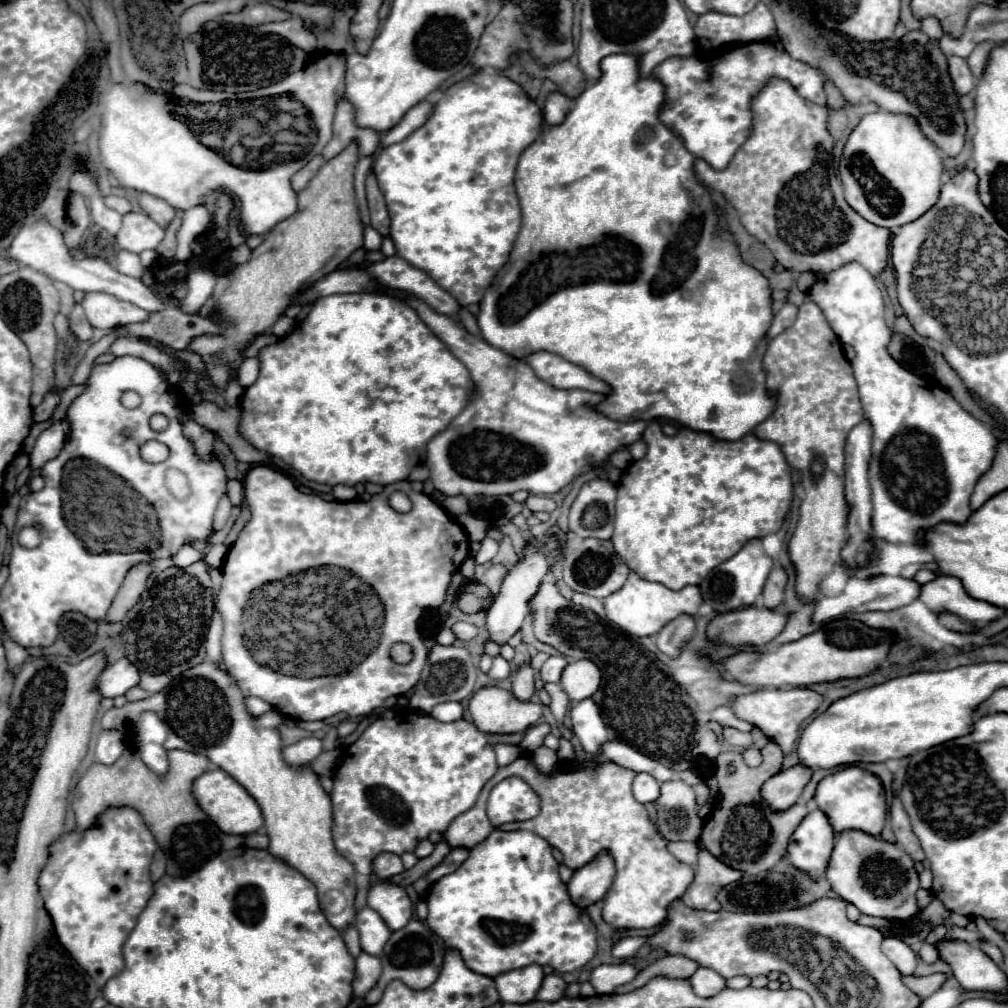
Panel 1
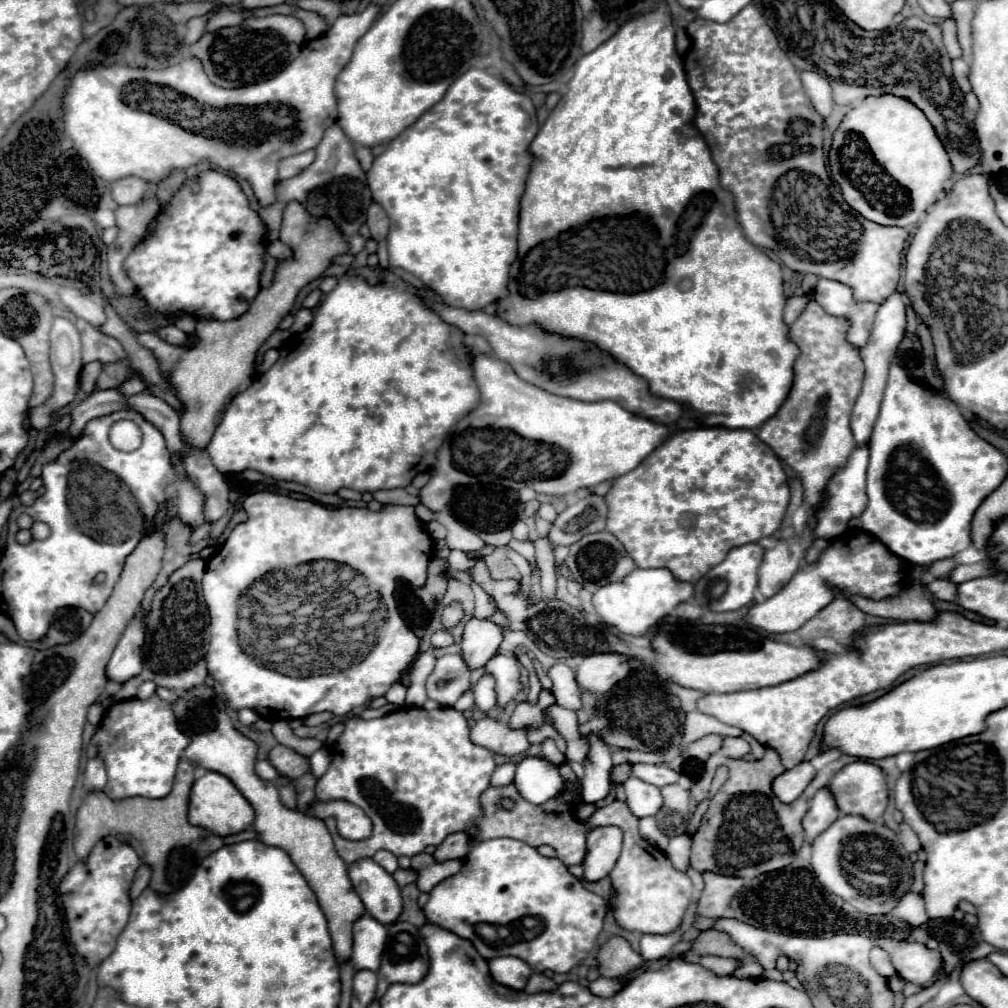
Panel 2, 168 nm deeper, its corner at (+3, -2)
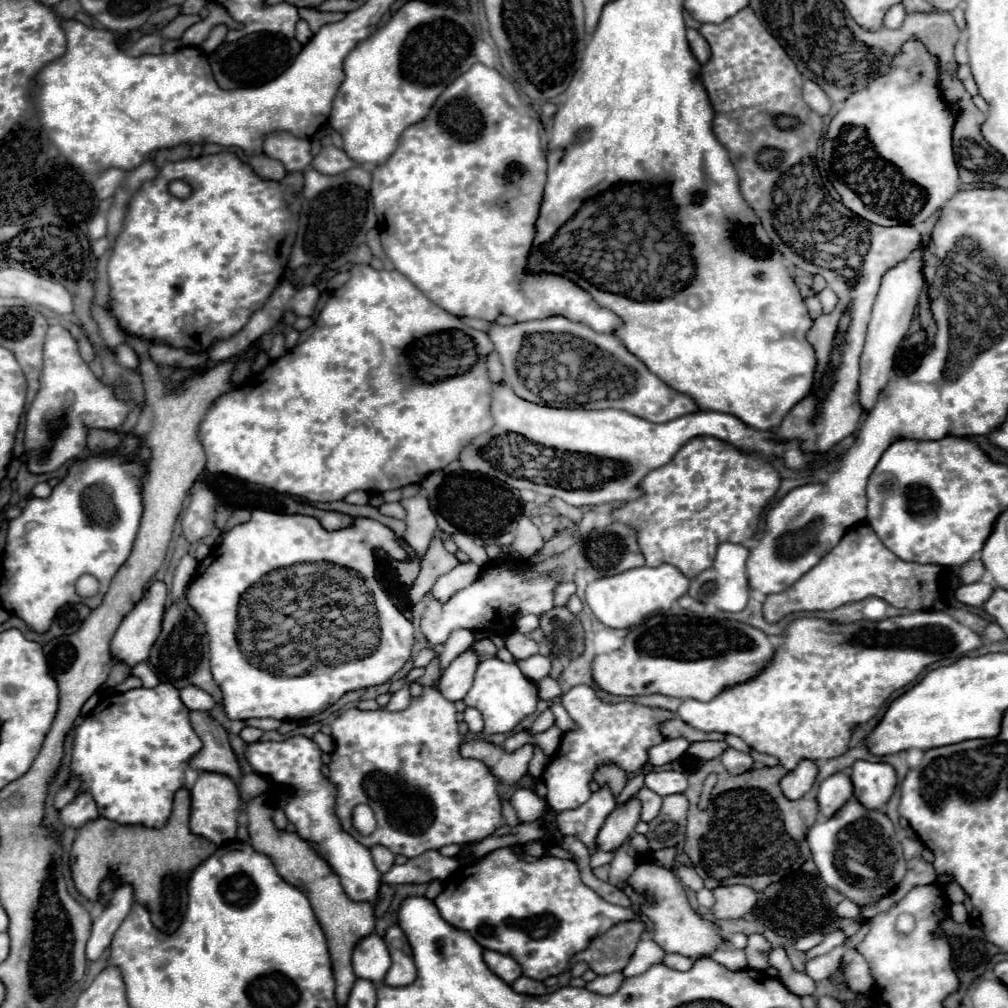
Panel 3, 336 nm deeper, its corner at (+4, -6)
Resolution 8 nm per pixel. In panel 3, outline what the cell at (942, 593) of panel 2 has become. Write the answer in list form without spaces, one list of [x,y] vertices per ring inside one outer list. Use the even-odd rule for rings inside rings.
[[[975,582],[975,584],[969,584],[969,586],[961,586],[955,590],[955,596],[959,602],[963,604],[969,604],[969,606],[983,606],[991,594],[995,592],[995,586],[993,584],[985,584],[985,582]]]

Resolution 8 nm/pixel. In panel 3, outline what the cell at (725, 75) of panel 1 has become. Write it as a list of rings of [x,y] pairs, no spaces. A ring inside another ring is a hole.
[[[807,80],[803,86],[803,100],[817,112],[817,114],[827,114],[831,108],[831,100],[829,96],[821,90],[819,84],[815,84],[813,80]]]

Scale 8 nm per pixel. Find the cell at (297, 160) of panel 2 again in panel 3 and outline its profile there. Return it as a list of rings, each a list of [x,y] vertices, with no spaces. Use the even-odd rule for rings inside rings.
[[[271,132],[263,140],[263,152],[275,160],[281,160],[289,172],[305,170],[311,160],[311,142],[307,138],[297,138],[291,132]]]

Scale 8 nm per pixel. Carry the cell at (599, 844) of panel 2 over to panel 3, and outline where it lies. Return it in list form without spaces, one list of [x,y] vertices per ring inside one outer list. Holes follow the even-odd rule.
[[[631,798],[625,804],[619,804],[609,814],[603,828],[599,830],[597,846],[601,850],[617,850],[633,834],[639,820],[641,820],[641,802],[639,802],[639,798]]]

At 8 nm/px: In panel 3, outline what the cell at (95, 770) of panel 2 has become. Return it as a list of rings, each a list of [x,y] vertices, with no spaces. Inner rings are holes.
[[[77,796],[73,802],[69,802],[61,812],[59,812],[59,820],[63,826],[67,828],[81,828],[91,820],[97,820],[97,806],[93,804],[93,800],[89,800],[89,796]]]

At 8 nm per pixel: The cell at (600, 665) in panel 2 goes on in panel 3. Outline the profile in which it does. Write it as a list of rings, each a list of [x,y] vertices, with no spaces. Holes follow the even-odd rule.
[[[657,614],[647,618],[643,624],[633,626],[619,650],[595,656],[593,678],[599,688],[615,696],[663,694],[681,700],[695,698],[705,702],[717,696],[721,688],[749,680],[749,676],[753,676],[769,656],[773,656],[773,644],[761,630],[749,624],[687,614]]]

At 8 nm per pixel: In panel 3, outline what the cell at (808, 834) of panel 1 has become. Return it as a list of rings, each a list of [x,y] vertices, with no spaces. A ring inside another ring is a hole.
[[[835,772],[829,778],[825,778],[819,786],[817,802],[819,802],[819,816],[829,818],[845,800],[853,796],[853,782],[847,772]]]

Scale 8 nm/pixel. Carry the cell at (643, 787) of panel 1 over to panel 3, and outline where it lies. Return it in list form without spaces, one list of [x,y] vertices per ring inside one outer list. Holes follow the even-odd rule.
[[[643,788],[643,790],[637,794],[637,798],[643,802],[641,820],[643,820],[643,822],[653,820],[653,818],[659,814],[659,810],[661,810],[663,798],[661,798],[661,796],[657,796],[657,794],[655,794],[653,790],[649,790],[649,788]]]

